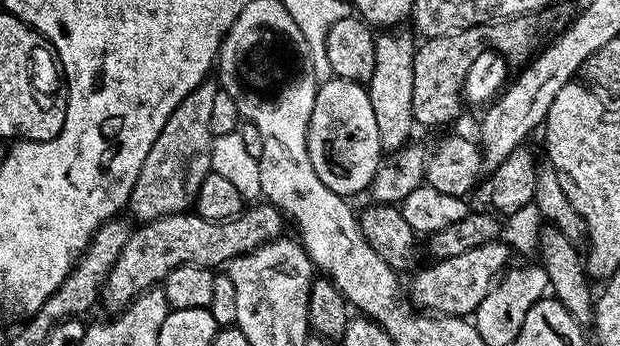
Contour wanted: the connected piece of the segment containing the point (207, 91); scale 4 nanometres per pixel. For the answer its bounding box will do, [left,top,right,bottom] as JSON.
[127,81,217,223]

